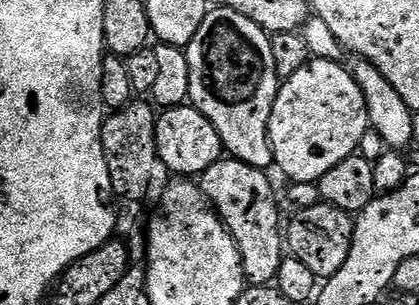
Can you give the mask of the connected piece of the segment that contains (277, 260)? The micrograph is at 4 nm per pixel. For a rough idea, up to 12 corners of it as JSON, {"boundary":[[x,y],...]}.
{"boundary":[[224,157],[204,195],[250,286],[274,284],[285,223],[268,172]]}

